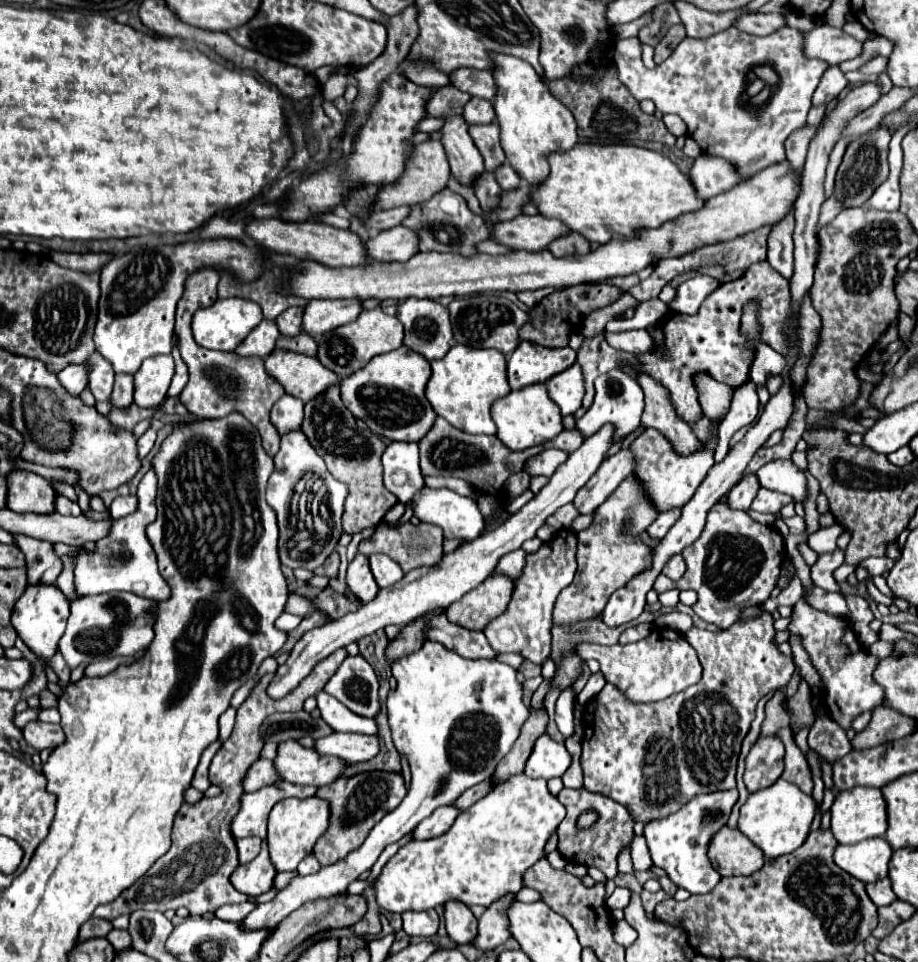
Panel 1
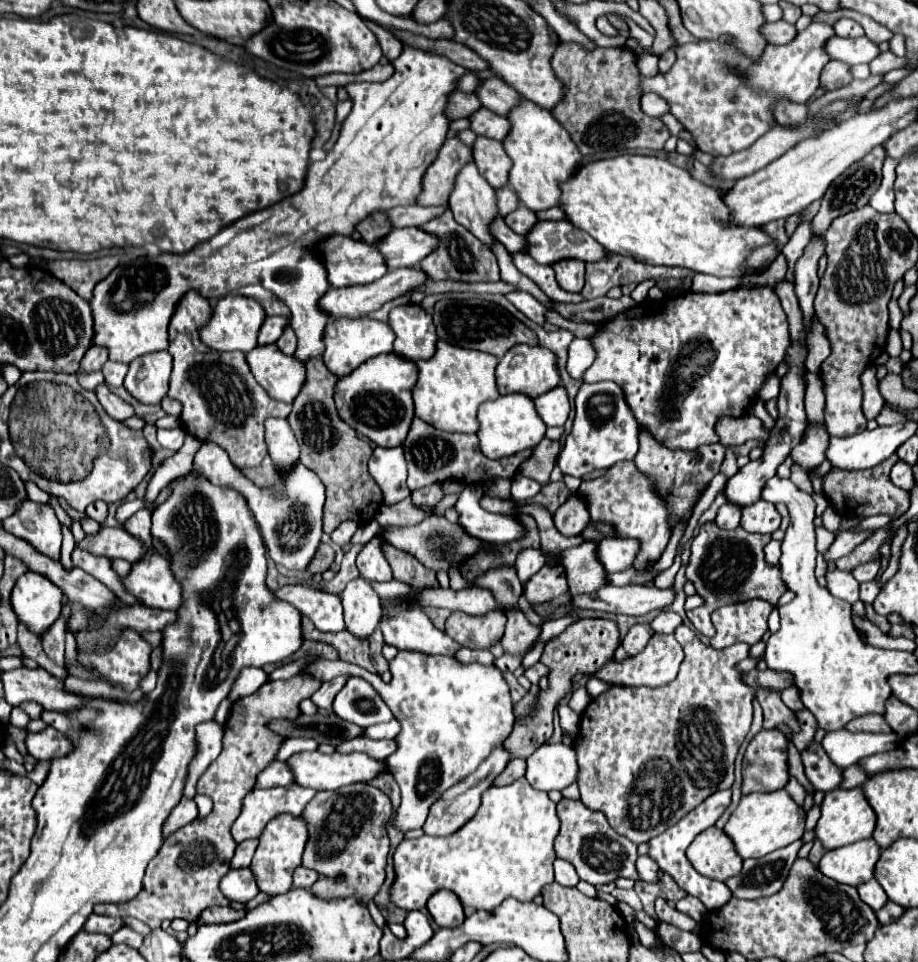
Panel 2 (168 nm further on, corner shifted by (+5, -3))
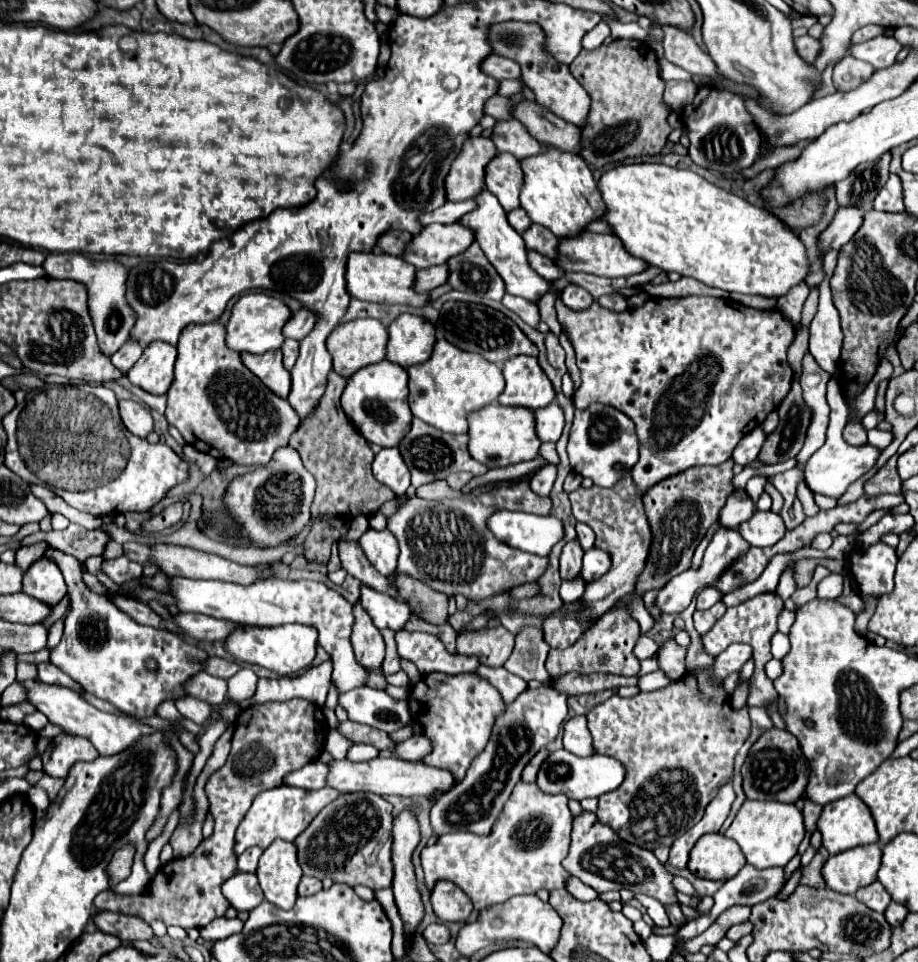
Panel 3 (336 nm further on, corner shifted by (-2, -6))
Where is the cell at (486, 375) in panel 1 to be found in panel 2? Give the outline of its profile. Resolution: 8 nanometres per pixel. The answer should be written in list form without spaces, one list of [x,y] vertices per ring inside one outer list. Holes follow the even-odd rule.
[[[437,343],[437,353],[427,361],[417,361],[419,381],[413,387],[415,415],[441,431],[455,433],[477,433],[477,409],[483,401],[497,399],[499,391],[495,385],[497,357],[449,345]]]

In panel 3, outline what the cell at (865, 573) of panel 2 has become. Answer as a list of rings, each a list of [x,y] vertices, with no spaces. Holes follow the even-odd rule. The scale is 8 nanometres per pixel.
[[[876,542],[868,548],[854,548],[848,556],[848,572],[854,578],[860,598],[880,598],[892,592],[894,568],[898,562],[896,548]]]

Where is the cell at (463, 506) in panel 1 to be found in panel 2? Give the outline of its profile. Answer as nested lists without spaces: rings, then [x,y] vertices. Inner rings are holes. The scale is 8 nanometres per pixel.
[[[465,485],[461,497],[455,503],[455,511],[459,513],[459,525],[467,535],[473,535],[481,541],[491,543],[509,543],[523,535],[523,525],[517,523],[515,517],[495,515],[481,509],[479,501],[483,491],[475,485]]]

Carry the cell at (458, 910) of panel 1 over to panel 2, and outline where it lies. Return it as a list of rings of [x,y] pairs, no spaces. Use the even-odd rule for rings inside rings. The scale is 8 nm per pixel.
[[[437,891],[427,901],[427,909],[439,927],[459,927],[465,919],[463,907],[461,907],[457,895],[453,895],[449,891]]]

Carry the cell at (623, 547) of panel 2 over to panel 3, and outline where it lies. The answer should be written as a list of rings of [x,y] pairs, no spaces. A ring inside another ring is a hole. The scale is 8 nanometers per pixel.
[[[592,548],[592,550],[586,550],[584,552],[584,566],[582,566],[582,580],[586,582],[594,582],[598,580],[600,576],[604,576],[610,568],[610,558],[606,552],[598,550],[598,548]]]

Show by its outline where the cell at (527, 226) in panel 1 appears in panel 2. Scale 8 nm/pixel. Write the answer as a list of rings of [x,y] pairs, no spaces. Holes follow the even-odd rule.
[[[537,221],[525,239],[527,253],[537,263],[545,265],[561,259],[599,261],[605,257],[605,249],[591,235],[579,231],[569,221]]]

